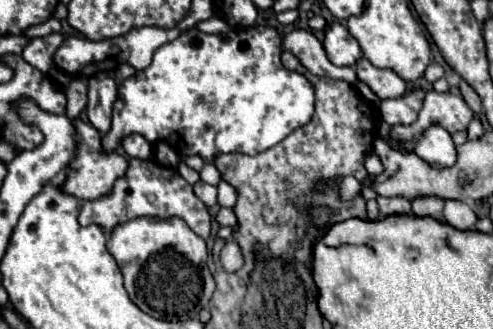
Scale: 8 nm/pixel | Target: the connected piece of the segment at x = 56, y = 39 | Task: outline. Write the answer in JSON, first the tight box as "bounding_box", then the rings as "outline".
{"bounding_box":[23,34,63,72],"outline":[[[49,34],[49,36],[43,36],[43,38],[33,38],[31,44],[27,44],[27,48],[23,50],[23,58],[31,66],[39,68],[41,72],[47,72],[53,66],[51,56],[55,54],[55,50],[59,48],[61,42],[63,42],[61,34]]]}

